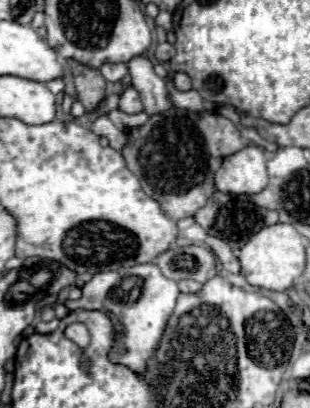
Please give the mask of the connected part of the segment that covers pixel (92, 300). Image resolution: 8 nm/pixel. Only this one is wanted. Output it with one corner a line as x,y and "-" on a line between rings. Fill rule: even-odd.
146,263
136,265
130,269
116,269
110,273
96,273
84,287
82,297
78,301
66,303
72,311
74,309
94,309
110,313
118,319
122,325
122,341
116,341
116,347
112,353
108,353
112,363
124,365
136,375
144,377
148,369
148,359
156,353
160,339
164,335
166,323
174,311
176,299
180,295
178,283
170,281
162,275
158,265

